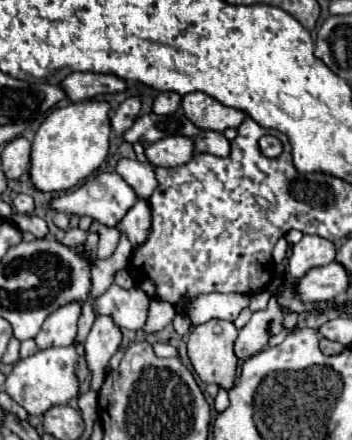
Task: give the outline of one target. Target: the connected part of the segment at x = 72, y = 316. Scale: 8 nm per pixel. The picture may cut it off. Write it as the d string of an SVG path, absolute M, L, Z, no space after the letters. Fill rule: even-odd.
M70 301L62 307L58 307L56 311L52 311L40 333L36 335L36 343L40 349L48 349L48 347L68 347L74 343L76 337L76 323L80 317L80 309L82 303L80 301Z

